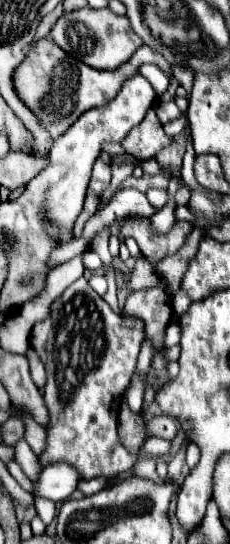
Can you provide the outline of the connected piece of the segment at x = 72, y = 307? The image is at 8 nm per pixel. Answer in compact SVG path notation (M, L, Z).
M87 278L75 280L51 306L49 316L35 324L29 336L31 346L39 354L45 370L47 370L47 384L45 384L45 404L51 414L51 424L47 428L47 450L39 456L39 462L69 462L73 464L83 480L95 476L115 476L127 472L141 456L143 458L163 458L171 452L171 442L161 438L149 438L137 452L129 452L117 434L117 416L121 396L127 388L127 382L135 370L137 356L141 342L145 338L143 324L139 320L123 320L123 316L115 314L109 304L89 286Z

